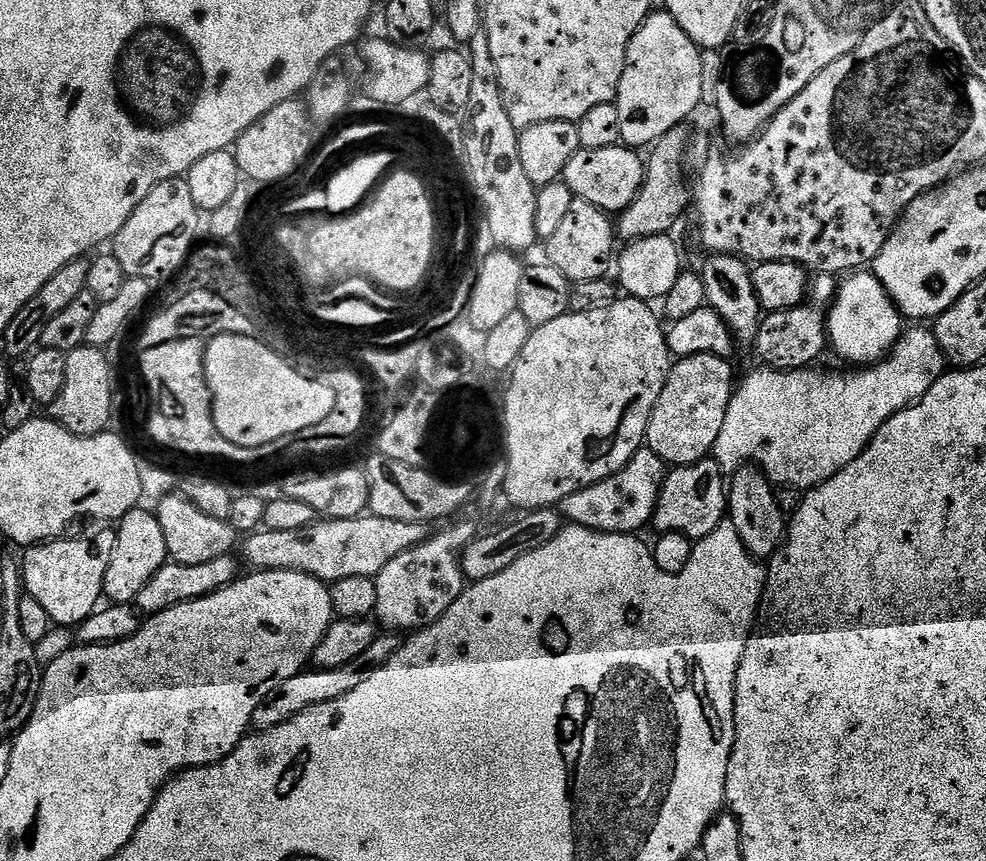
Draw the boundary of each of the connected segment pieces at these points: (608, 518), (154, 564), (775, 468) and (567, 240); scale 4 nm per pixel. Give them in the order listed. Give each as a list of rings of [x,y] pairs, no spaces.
[[[647,446],[639,448],[610,478],[606,478],[597,484],[586,486],[574,494],[567,496],[560,505],[558,511],[568,524],[577,524],[583,528],[593,528],[595,532],[622,532],[636,534],[639,528],[648,528],[652,522],[652,515],[658,506],[658,494],[664,485],[666,465],[654,450]]]
[[[137,506],[118,521],[115,529],[116,541],[114,554],[110,554],[110,566],[106,566],[104,579],[104,596],[112,604],[132,604],[142,594],[142,586],[162,570],[162,566],[169,563],[166,550],[166,538],[162,535],[162,526],[158,526],[155,511]]]
[[[916,326],[913,332],[905,331],[901,335],[900,341],[894,345],[892,351],[884,357],[883,360],[865,367],[863,370],[848,370],[852,372],[828,372],[823,376],[820,372],[812,372],[816,370],[797,370],[794,372],[778,372],[774,368],[767,366],[757,367],[757,372],[752,372],[744,381],[739,381],[738,387],[732,393],[732,401],[726,410],[726,422],[722,422],[722,430],[718,434],[718,442],[714,442],[711,455],[717,464],[724,469],[725,473],[733,474],[744,465],[751,462],[761,472],[771,480],[773,485],[789,484],[792,488],[800,488],[799,490],[811,490],[817,484],[826,482],[834,474],[838,474],[846,466],[850,466],[850,462],[854,462],[854,458],[858,458],[858,454],[864,452],[864,448],[876,436],[876,432],[885,422],[903,408],[909,408],[915,404],[917,400],[921,400],[926,394],[926,390],[930,390],[930,386],[934,386],[934,382],[938,377],[944,375],[946,371],[946,361],[944,353],[940,351],[938,342],[936,341],[935,331],[926,329],[924,326]]]
[[[574,198],[570,202],[570,211],[554,233],[554,238],[547,240],[546,248],[547,263],[562,270],[562,274],[572,284],[605,279],[609,275],[610,265],[618,248],[618,234],[614,229],[613,217],[598,206],[590,206],[590,202]]]

